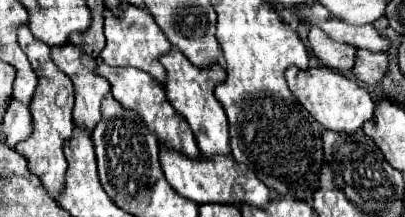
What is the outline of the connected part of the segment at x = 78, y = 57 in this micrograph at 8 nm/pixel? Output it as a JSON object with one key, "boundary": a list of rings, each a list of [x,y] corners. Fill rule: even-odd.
{"boundary":[[[66,44],[66,48],[52,48],[50,56],[74,84],[74,124],[86,132],[94,132],[102,120],[102,100],[110,92],[108,80],[94,72],[96,60],[82,56],[82,52],[78,52],[72,44]]]}

